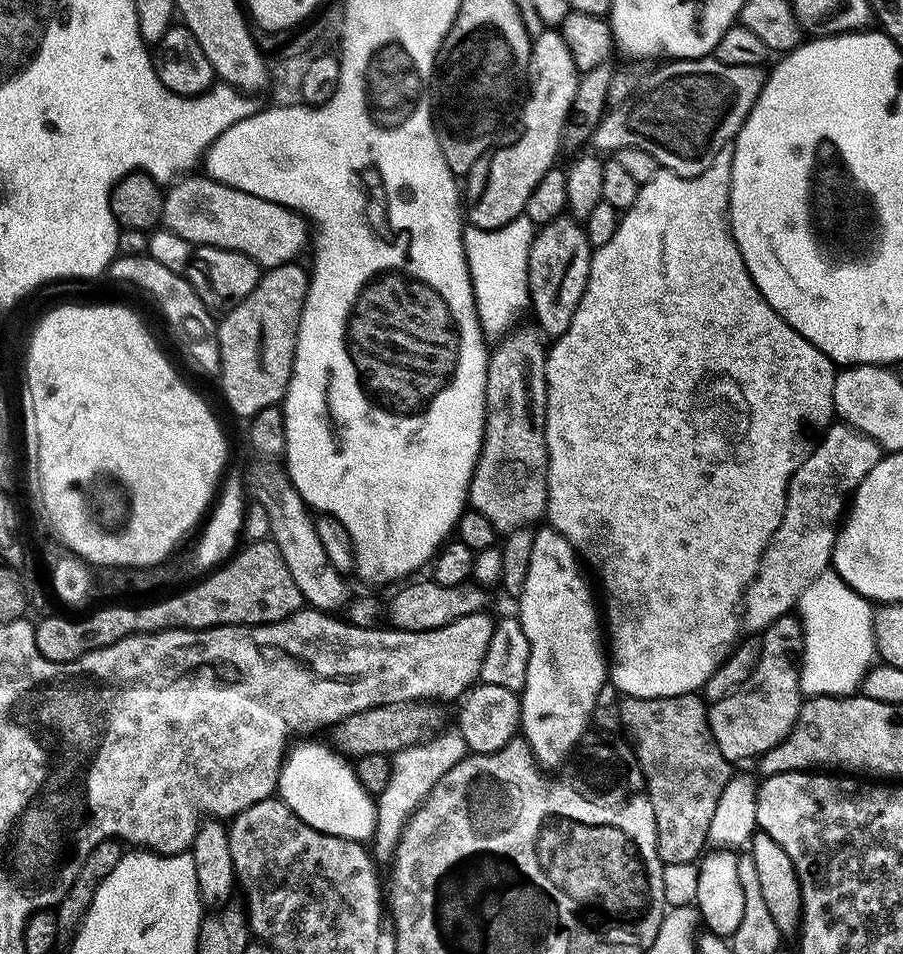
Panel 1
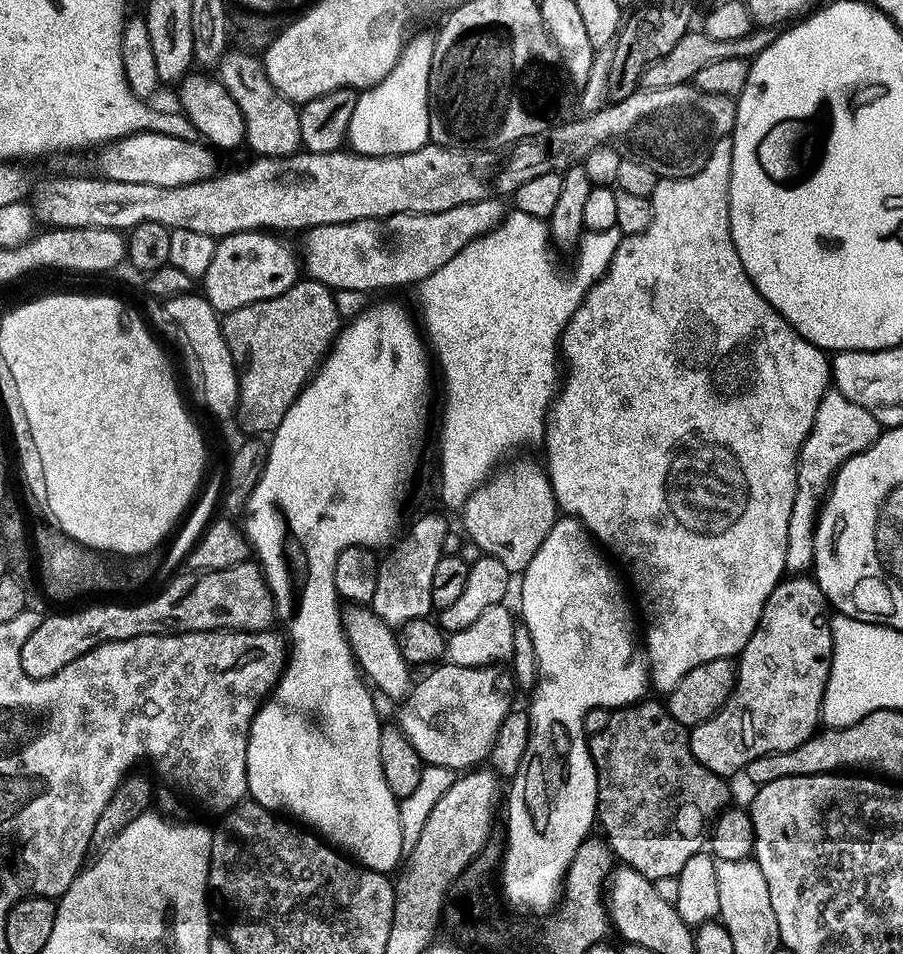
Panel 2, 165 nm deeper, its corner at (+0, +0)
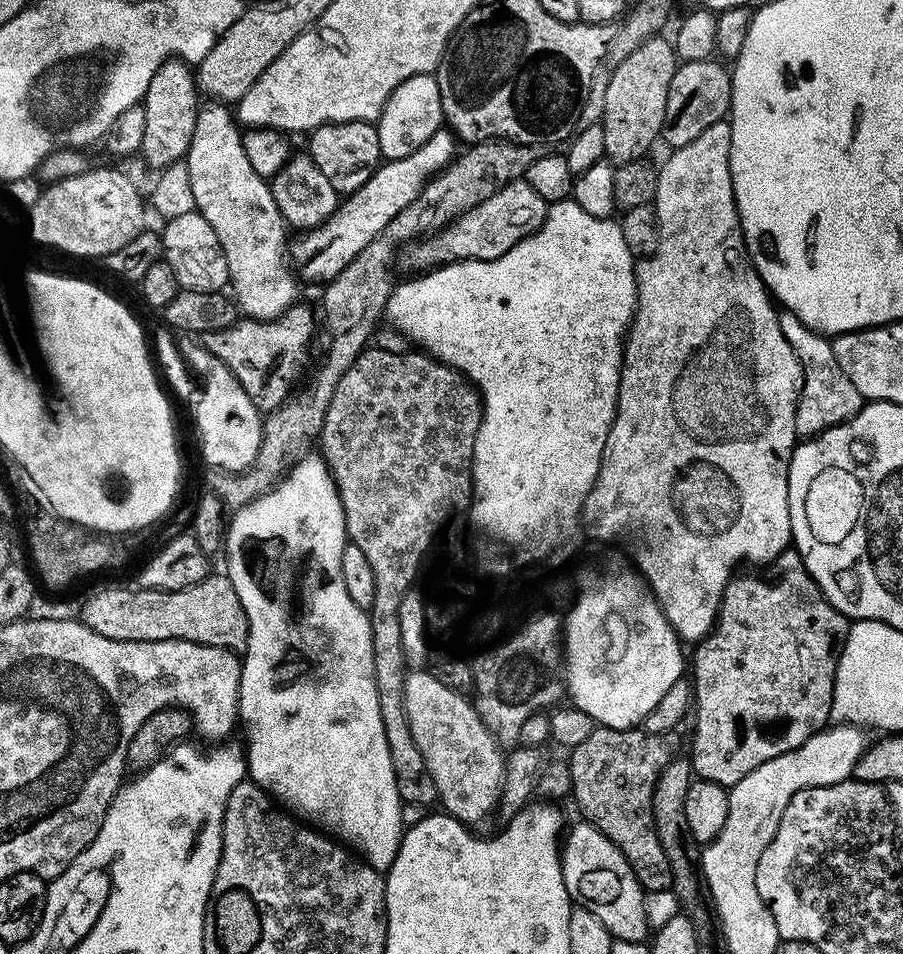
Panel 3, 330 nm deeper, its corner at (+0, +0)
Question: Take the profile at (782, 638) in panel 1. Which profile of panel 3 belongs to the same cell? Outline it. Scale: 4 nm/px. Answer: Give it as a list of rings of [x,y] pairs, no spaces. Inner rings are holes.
[[[785,550],[767,565],[766,571],[772,577],[763,580],[760,576],[733,575],[726,590],[722,594],[720,609],[716,615],[716,625],[712,631],[695,645],[696,657],[691,657],[690,672],[696,675],[694,679],[694,716],[696,712],[696,729],[692,732],[692,752],[690,759],[692,771],[699,779],[709,780],[715,784],[731,786],[736,784],[750,770],[758,770],[762,762],[770,762],[770,758],[778,758],[809,740],[816,732],[823,732],[829,721],[832,720],[832,699],[836,685],[836,671],[844,643],[848,637],[850,621],[822,594],[822,590],[814,582],[814,578],[806,570],[800,553],[795,550]]]

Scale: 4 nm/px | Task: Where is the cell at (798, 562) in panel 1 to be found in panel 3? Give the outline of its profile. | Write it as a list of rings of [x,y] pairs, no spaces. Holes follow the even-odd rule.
[[[790,311],[779,313],[782,334],[786,334],[786,342],[798,354],[800,365],[804,371],[804,386],[796,407],[794,426],[797,437],[807,438],[816,436],[828,428],[845,424],[850,418],[859,414],[866,401],[862,394],[854,387],[854,382],[846,378],[842,366],[838,366],[838,358],[834,358],[834,350],[829,337],[808,328]]]

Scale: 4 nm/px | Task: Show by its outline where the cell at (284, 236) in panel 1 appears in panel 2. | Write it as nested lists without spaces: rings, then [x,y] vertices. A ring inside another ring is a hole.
[[[499,199],[479,200],[477,204],[454,206],[441,212],[403,212],[397,216],[385,216],[379,220],[355,220],[341,224],[322,224],[307,229],[308,257],[303,257],[302,268],[311,279],[322,282],[327,288],[340,292],[369,294],[375,288],[400,288],[403,284],[419,285],[427,276],[434,274],[458,250],[462,250],[479,236],[495,228],[506,215]]]

